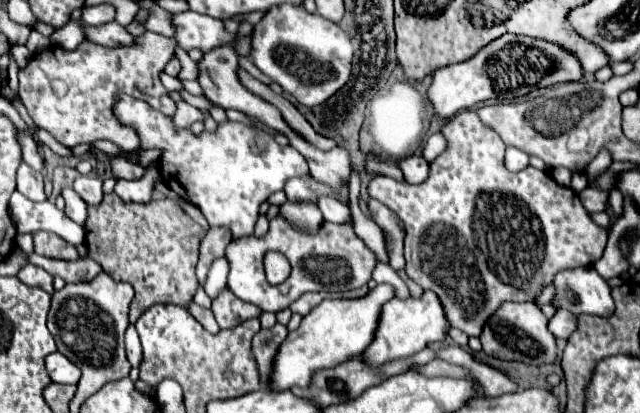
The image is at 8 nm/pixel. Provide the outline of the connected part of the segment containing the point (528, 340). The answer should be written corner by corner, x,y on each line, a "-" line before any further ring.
502,303
502,307
484,325
480,341
488,357
496,357
502,361
520,361
534,367
554,363
558,351
556,337
548,331
548,317
536,303

